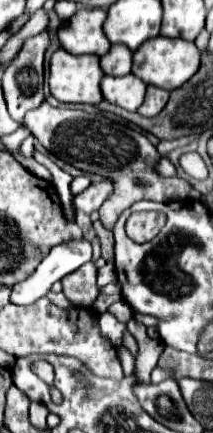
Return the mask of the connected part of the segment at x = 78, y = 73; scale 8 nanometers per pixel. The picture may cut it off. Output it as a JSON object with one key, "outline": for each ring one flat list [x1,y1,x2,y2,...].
{"outline":[[57,49,49,65,49,89,61,103,91,103,103,101,101,79,103,69,97,55,71,55]]}

